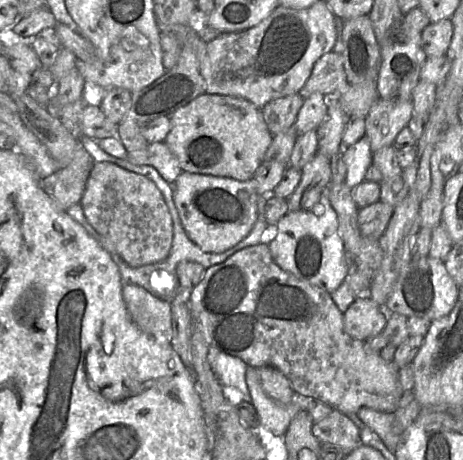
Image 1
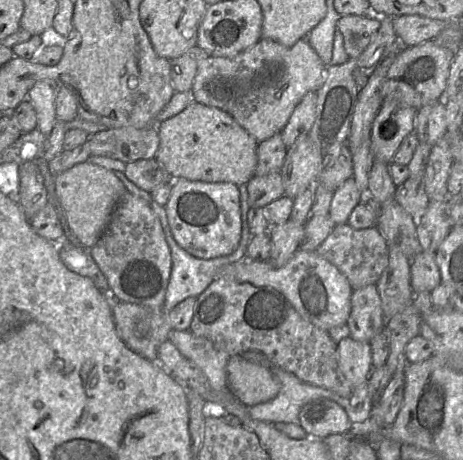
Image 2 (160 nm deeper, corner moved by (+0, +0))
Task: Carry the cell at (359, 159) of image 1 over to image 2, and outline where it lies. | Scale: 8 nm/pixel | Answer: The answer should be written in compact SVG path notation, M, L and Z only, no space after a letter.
M354 177L345 180L333 191L329 215L335 225L347 223L353 209L363 200L364 193Z

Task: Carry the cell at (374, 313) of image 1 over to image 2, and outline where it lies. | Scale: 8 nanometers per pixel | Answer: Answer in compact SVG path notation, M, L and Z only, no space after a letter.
M345 337L337 344L337 358L340 370L353 388L367 383L373 369L369 342Z

